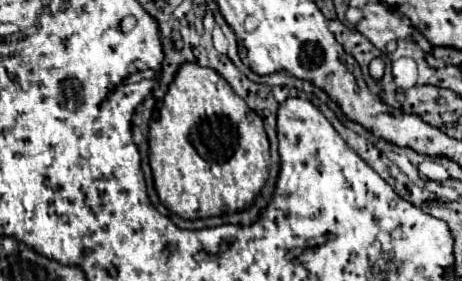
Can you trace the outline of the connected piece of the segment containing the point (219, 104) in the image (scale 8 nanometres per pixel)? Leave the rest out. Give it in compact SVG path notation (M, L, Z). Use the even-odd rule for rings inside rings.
M186 63L178 69L174 83L162 101L158 119L150 123L148 143L158 197L168 211L182 219L206 219L244 211L254 203L256 195L268 181L270 143L262 119L250 111L244 99L240 99L214 69L200 67L196 63Z

